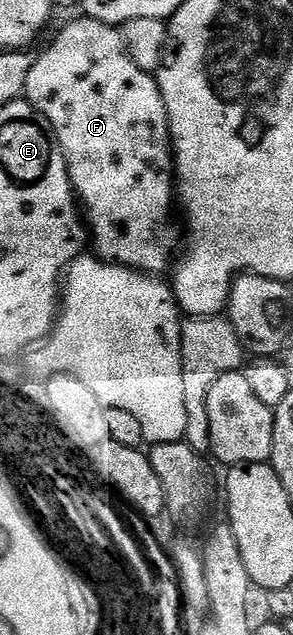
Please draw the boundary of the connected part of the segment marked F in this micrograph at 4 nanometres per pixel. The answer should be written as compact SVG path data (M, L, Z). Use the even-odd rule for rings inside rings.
M80 17L75 19L70 26L63 27L61 35L41 55L37 54L34 57L33 67L27 76L23 94L28 102L49 121L59 144L63 148L63 156L67 160L67 168L69 169L69 179L73 185L73 192L77 195L77 201L83 207L83 218L87 223L87 230L91 235L91 246L93 242L94 248L92 247L92 249L95 251L96 257L103 262L115 262L119 266L129 266L132 270L139 270L143 274L161 276L164 275L165 269L167 269L166 271L170 269L179 250L179 234L177 238L176 228L169 226L169 217L173 214L173 206L175 210L175 167L173 165L173 143L169 136L167 108L163 104L163 96L157 86L156 77L150 71L139 68L139 64L135 64L135 60L129 55L129 50L125 47L122 31L118 27L108 26L94 18Z

